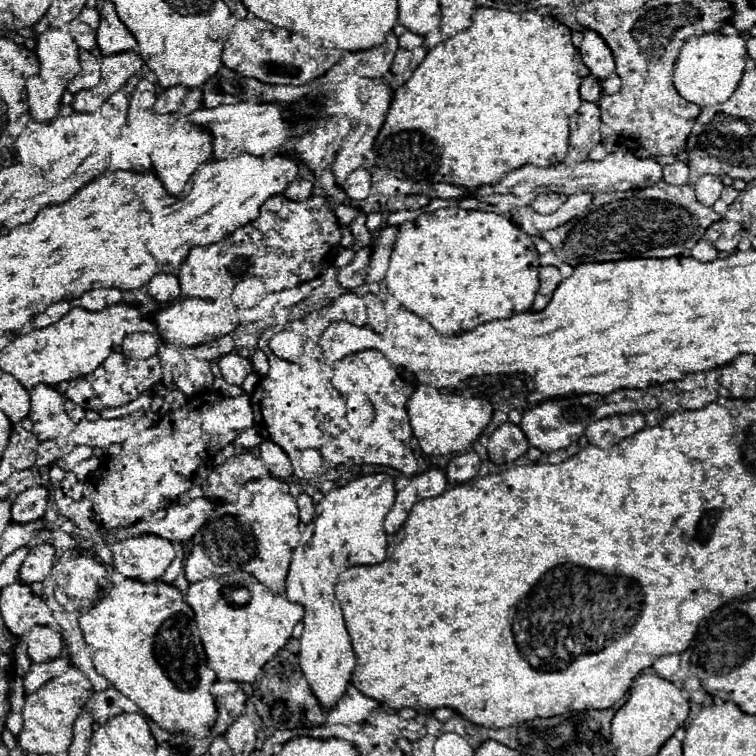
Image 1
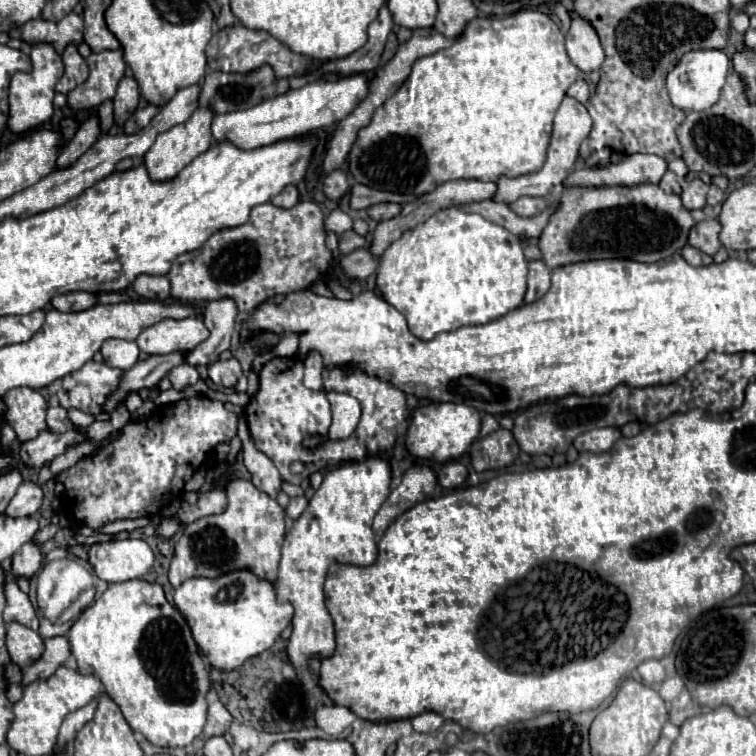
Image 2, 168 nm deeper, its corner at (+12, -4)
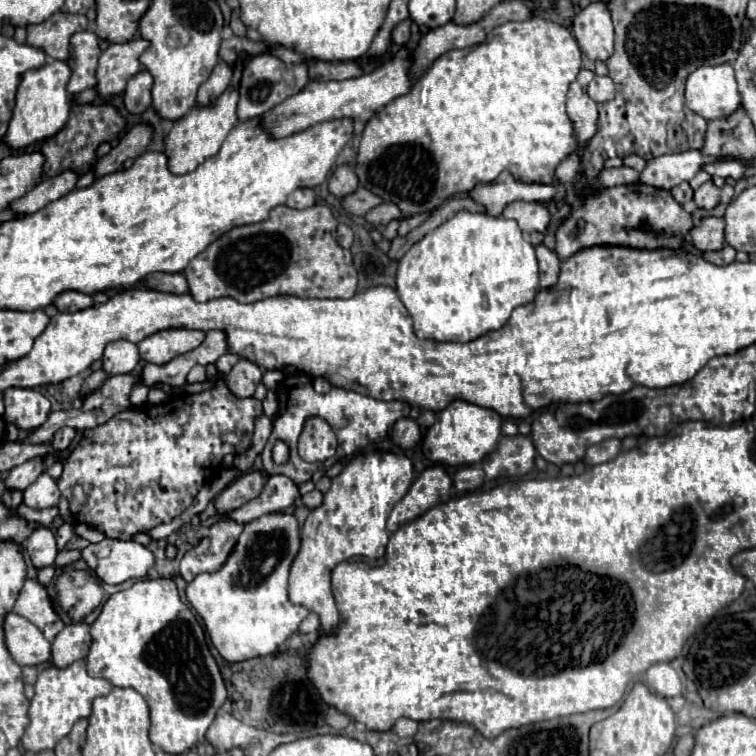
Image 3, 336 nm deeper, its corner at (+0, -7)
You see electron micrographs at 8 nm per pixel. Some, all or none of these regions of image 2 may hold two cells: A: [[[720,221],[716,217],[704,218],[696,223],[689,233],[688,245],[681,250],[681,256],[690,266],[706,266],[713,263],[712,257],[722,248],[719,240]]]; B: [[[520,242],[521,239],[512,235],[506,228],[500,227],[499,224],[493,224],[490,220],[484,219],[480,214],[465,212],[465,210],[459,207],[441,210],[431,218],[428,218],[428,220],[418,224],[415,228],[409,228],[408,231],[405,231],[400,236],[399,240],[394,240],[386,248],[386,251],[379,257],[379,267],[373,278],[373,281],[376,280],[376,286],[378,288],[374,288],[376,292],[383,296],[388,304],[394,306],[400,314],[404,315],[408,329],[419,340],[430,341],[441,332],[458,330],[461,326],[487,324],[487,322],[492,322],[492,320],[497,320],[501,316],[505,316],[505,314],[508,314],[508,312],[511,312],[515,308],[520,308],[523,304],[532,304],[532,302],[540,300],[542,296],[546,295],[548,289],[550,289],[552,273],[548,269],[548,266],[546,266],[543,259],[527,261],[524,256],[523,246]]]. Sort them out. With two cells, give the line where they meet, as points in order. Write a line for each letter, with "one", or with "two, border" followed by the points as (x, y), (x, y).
A: two, border (688, 245), (697, 247), (711, 257)
B: two, border (528, 261), (526, 291), (523, 297), (525, 303)

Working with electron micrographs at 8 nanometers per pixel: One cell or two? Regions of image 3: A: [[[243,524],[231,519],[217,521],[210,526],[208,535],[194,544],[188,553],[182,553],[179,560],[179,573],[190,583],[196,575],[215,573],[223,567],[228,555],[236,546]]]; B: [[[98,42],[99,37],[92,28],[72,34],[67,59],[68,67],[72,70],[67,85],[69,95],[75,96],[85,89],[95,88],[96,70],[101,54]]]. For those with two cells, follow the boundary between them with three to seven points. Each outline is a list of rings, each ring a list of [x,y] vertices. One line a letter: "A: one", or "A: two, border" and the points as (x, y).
A: one
B: one

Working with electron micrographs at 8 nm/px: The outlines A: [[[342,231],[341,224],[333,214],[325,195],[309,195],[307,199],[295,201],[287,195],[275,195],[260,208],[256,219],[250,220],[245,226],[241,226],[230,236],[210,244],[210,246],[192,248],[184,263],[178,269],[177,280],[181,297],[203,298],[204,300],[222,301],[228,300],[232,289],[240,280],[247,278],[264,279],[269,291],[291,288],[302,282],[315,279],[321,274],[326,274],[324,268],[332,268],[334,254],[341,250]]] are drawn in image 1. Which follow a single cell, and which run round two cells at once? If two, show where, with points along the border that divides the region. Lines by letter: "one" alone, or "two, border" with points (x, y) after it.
A: one

